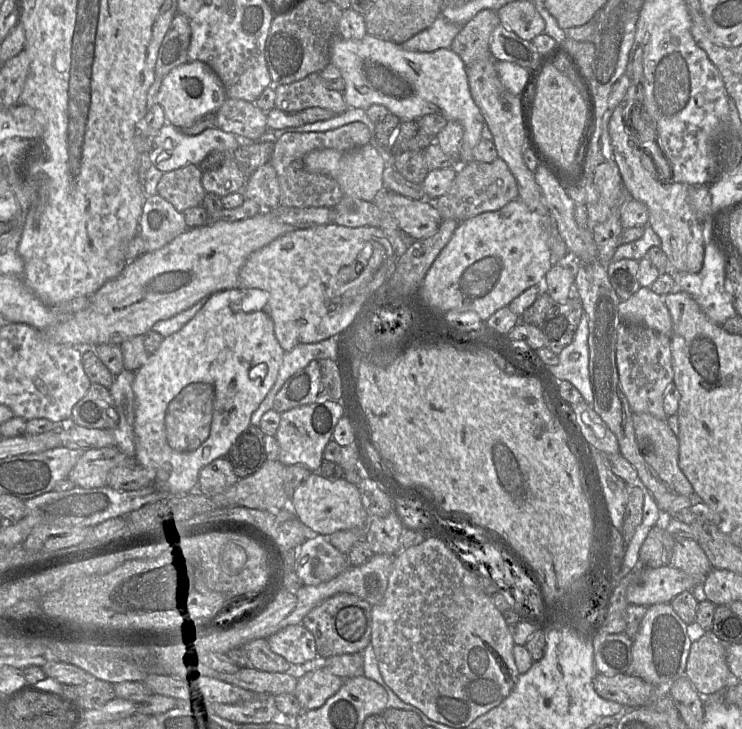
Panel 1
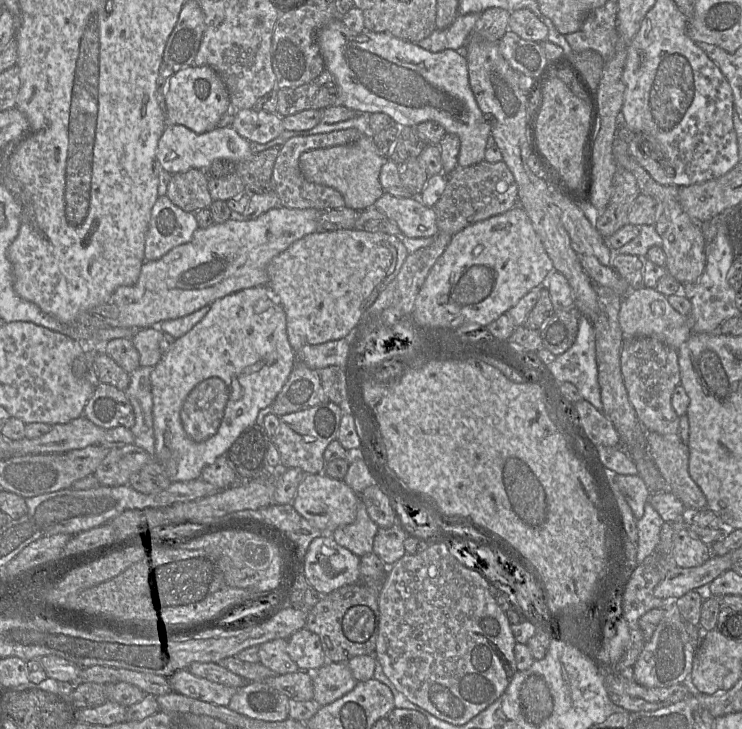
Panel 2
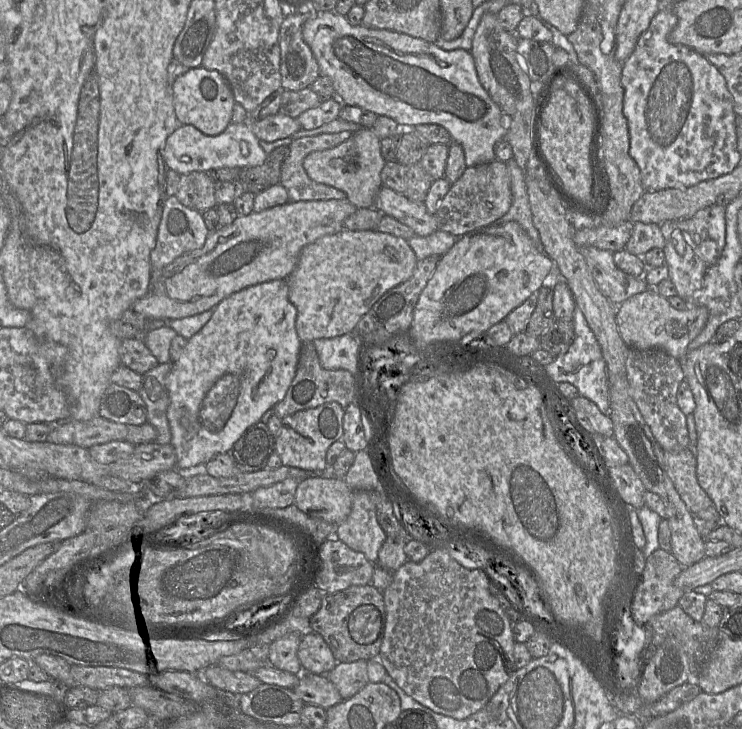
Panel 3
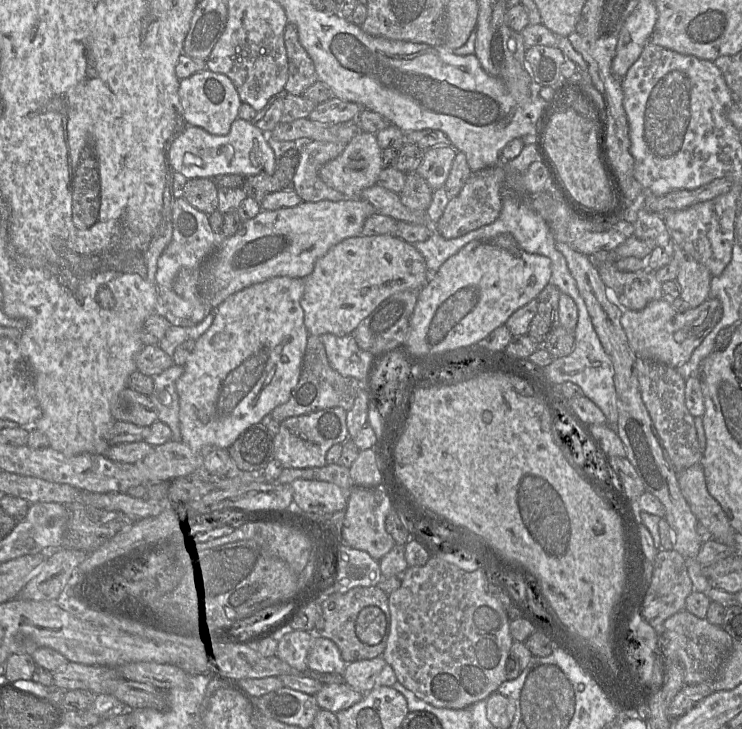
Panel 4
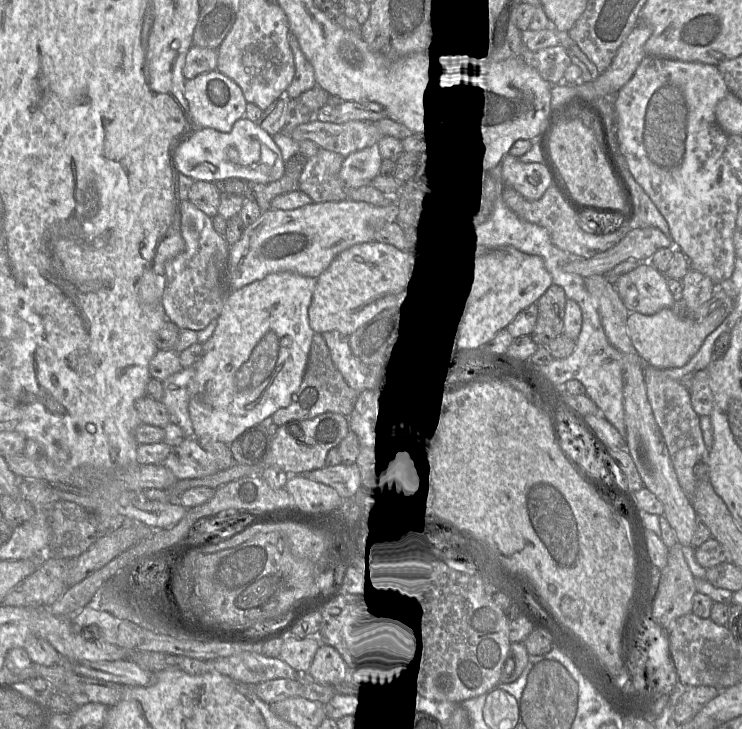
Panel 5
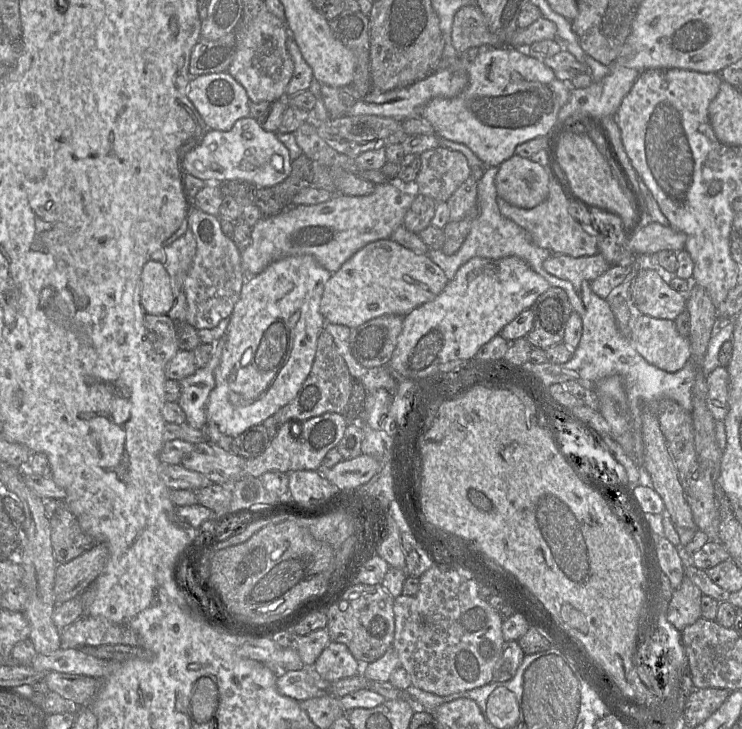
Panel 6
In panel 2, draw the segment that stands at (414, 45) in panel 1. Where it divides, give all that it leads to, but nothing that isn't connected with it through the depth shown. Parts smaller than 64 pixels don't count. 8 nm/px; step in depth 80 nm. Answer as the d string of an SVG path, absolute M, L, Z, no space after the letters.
M479 13L457 16L454 22L445 29L435 29L428 37L417 42L418 46L430 52L440 52L446 49L463 51L472 35Z

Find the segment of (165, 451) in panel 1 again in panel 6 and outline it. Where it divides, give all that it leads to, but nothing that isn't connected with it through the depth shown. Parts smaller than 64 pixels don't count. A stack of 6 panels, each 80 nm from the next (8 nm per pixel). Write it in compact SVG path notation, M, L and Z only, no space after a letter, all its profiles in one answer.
M295 255L272 262L261 273L245 281L229 317L221 361L214 371L215 386L206 405L207 421L214 422L223 434L235 438L262 424L295 398L311 371L318 335L325 329L320 301L331 275L312 255Z

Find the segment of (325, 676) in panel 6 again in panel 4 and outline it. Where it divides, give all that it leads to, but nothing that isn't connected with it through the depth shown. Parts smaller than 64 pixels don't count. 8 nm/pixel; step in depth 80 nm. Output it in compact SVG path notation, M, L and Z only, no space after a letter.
M316 636L307 657L308 671L343 675L347 663L336 644L328 638Z

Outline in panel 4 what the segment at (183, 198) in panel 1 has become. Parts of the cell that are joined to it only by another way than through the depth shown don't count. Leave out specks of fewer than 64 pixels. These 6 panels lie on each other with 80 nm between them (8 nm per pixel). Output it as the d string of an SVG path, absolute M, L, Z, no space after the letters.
M210 178L188 179L184 187L183 198L207 215L218 210L218 187Z

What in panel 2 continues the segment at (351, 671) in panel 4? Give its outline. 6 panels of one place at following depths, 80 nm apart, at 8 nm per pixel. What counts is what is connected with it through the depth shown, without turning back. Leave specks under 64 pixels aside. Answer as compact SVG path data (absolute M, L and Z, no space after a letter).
M329 661L321 668L307 672L312 672L313 701L320 706L325 706L341 698L357 684L357 680L345 662Z

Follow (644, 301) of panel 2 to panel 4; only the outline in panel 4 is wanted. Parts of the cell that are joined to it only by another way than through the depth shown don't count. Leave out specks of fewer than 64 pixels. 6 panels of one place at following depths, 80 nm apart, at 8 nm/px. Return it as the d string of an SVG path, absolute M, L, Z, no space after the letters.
M661 298L652 300L641 310L624 309L620 322L637 357L676 368L690 359L693 351L719 322L722 314L722 304L716 298L707 299L699 306L682 313L673 308L671 300Z

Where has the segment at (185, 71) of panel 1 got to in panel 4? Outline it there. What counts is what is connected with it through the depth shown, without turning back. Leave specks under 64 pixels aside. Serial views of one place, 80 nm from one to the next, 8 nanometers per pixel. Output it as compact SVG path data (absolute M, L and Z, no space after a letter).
M208 69L179 80L178 95L188 126L200 127L216 136L227 135L230 132L242 104L233 82L226 75Z

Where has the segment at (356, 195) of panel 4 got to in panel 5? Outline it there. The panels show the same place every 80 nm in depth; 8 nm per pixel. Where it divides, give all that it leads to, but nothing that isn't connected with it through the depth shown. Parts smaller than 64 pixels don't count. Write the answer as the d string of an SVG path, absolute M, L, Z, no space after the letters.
M378 144L354 152L344 158L340 178L350 189L371 185L380 172L382 160Z

